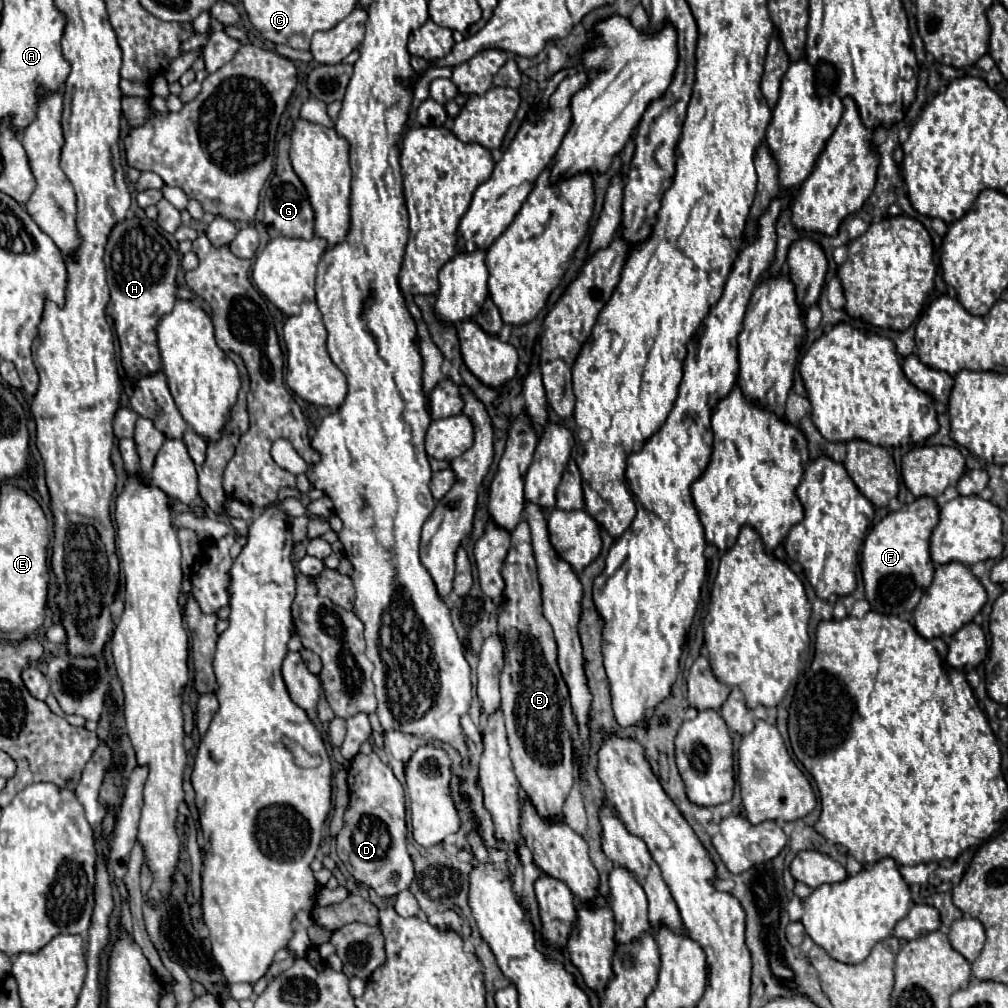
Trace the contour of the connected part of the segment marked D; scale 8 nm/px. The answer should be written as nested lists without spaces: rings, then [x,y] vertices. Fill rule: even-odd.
[[[371,752],[369,756],[357,754],[349,766],[349,794],[351,794],[351,804],[345,812],[345,826],[343,830],[337,834],[337,854],[343,860],[343,864],[347,866],[347,870],[355,876],[355,880],[359,880],[361,884],[373,888],[379,896],[383,898],[391,898],[397,896],[399,892],[407,890],[415,878],[415,870],[413,870],[413,860],[407,852],[407,824],[405,824],[405,794],[403,794],[403,786],[399,784],[399,780],[395,778],[393,770],[383,764],[379,760],[379,756],[375,752]]]

